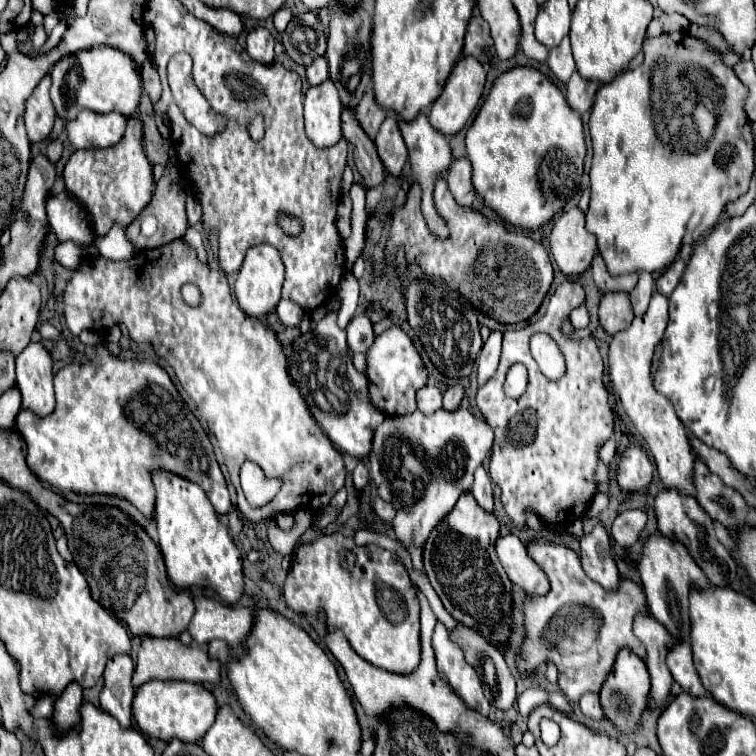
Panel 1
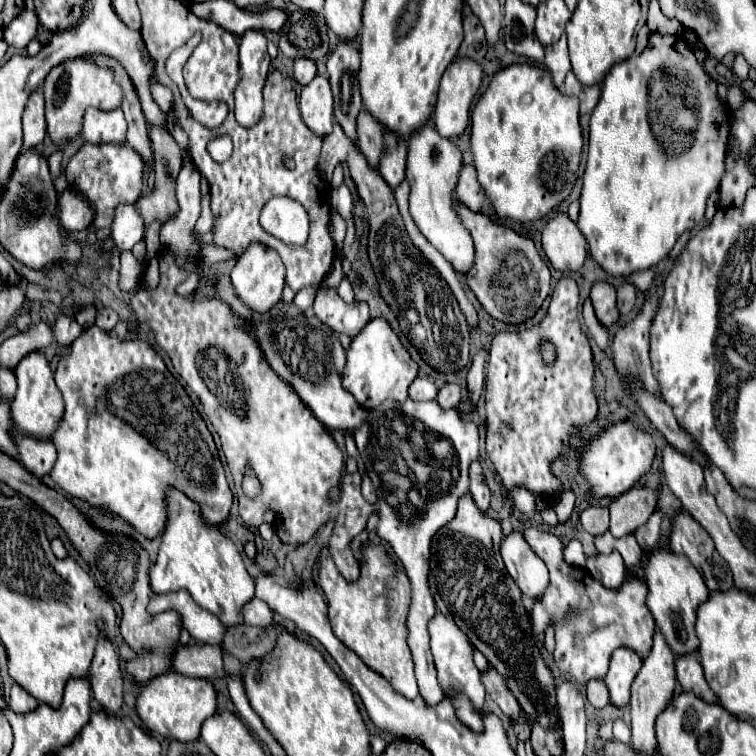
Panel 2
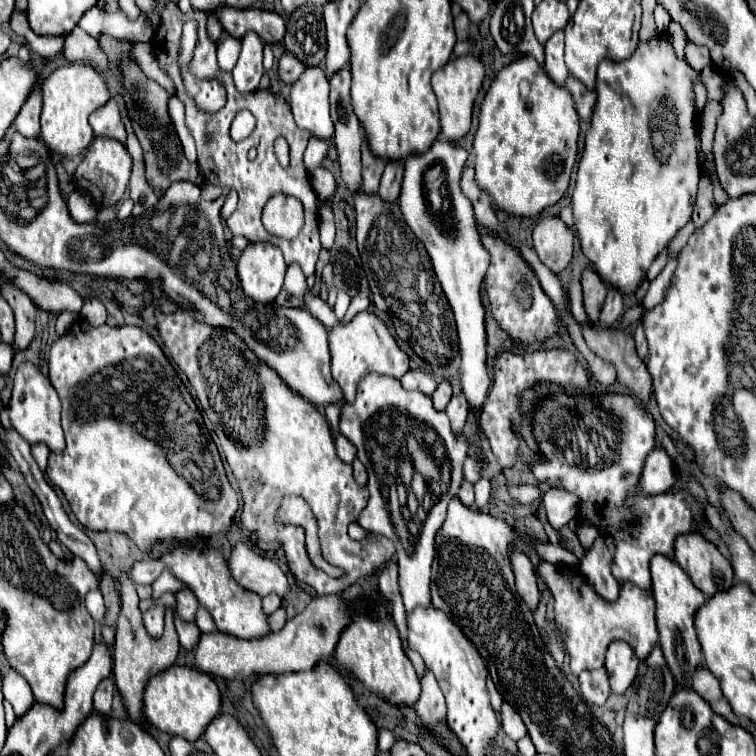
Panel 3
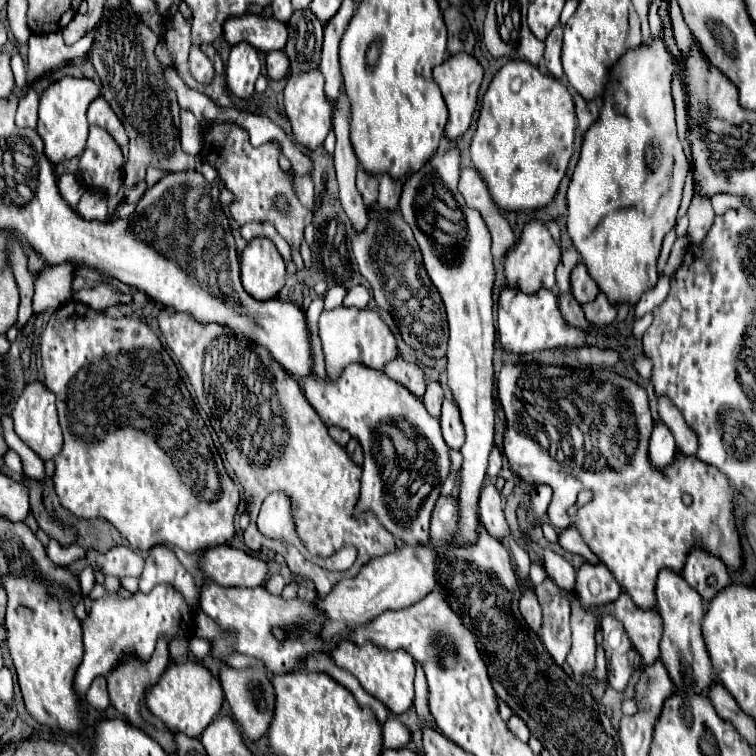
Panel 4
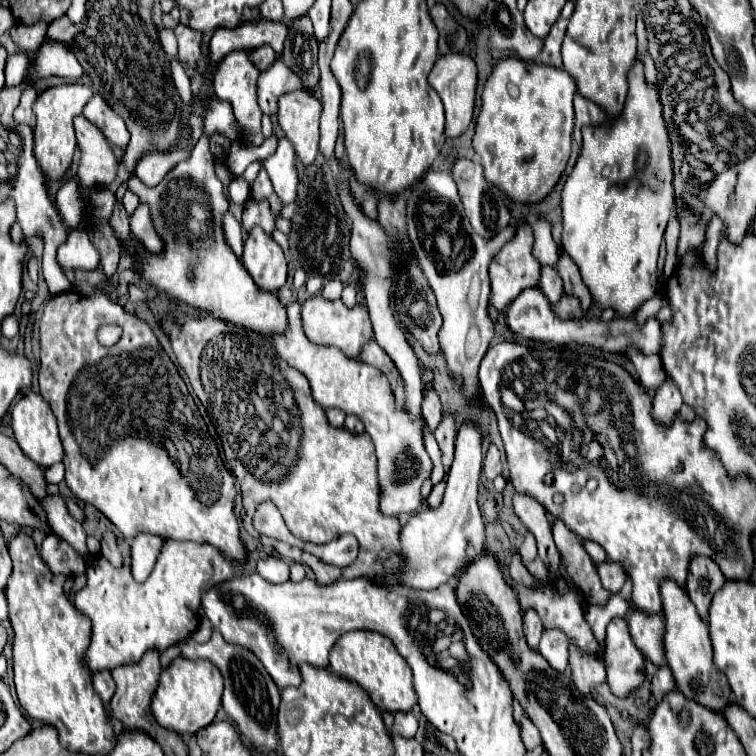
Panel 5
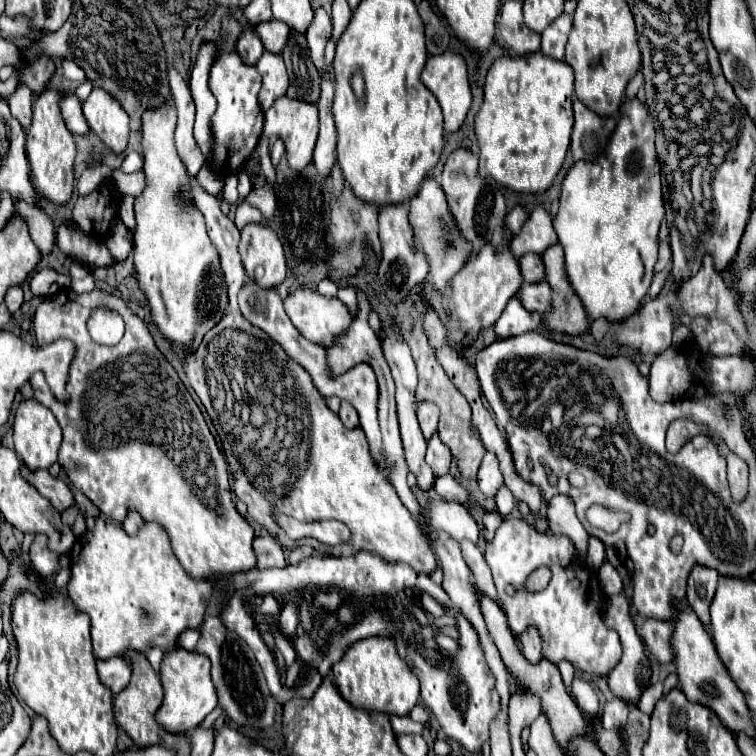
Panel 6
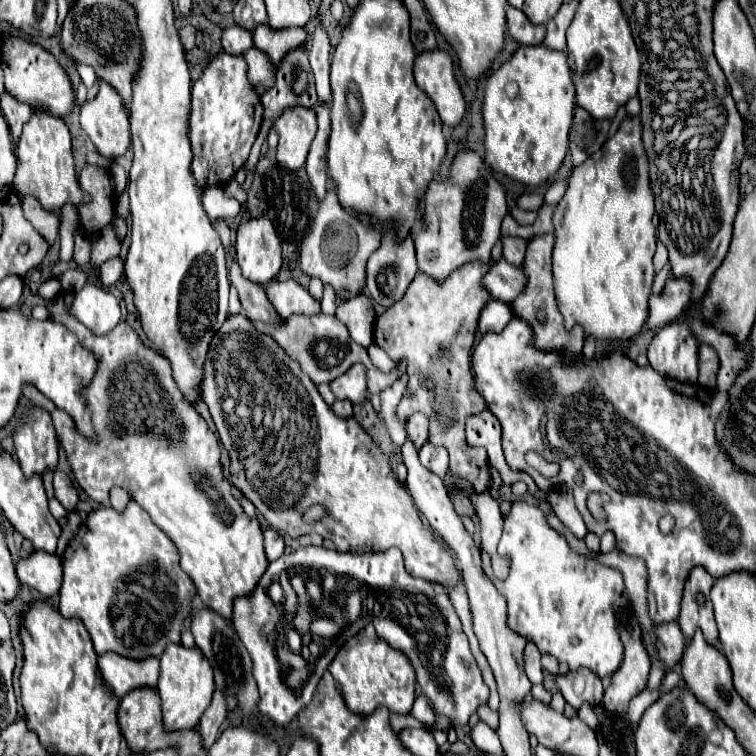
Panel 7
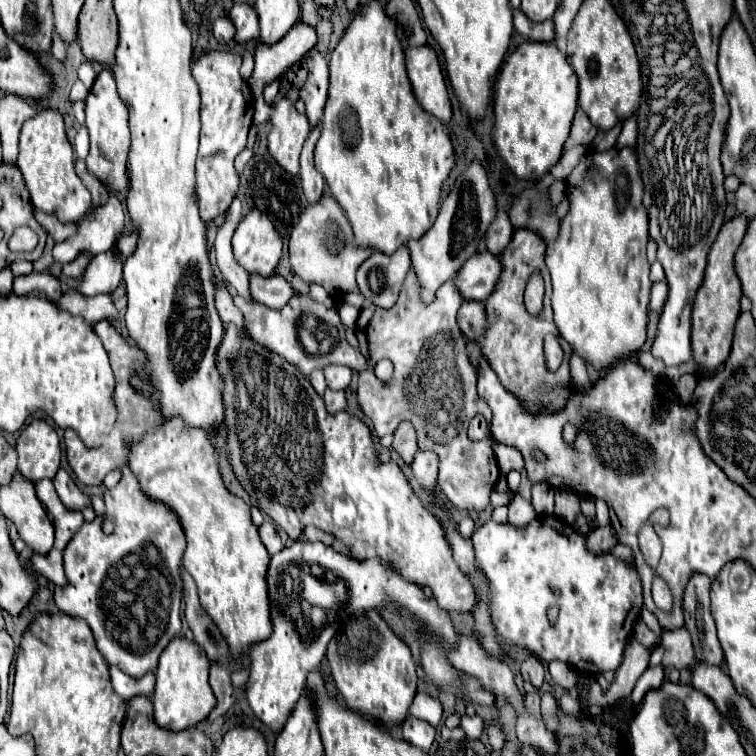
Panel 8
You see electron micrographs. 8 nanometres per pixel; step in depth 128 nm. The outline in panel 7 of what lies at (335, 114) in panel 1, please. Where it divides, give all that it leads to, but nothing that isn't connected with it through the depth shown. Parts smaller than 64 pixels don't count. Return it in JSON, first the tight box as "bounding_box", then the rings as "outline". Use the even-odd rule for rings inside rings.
{"bounding_box":[274,108,316,170],"outline":[[[288,108],[274,122],[278,132],[276,160],[288,170],[298,170],[304,166],[304,156],[308,154],[308,144],[316,134],[316,114],[310,108]]]}

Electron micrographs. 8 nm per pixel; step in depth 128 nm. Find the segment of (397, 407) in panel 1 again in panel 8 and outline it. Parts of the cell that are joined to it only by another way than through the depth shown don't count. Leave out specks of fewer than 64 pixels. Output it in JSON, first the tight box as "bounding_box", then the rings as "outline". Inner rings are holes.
{"bounding_box":[250,274,294,308],"outline":[[[250,274],[250,296],[252,300],[266,304],[270,308],[282,308],[294,296],[294,290],[278,274],[272,274],[270,278]]]}

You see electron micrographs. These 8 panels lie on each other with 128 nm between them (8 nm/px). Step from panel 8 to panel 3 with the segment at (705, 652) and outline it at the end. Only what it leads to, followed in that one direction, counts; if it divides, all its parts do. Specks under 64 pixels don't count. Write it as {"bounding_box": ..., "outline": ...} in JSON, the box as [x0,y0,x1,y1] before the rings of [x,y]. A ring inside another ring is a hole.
{"bounding_box":[674,532,734,598],"outline":[[[698,532],[676,538],[674,558],[678,566],[690,576],[694,586],[700,588],[708,598],[712,598],[716,592],[728,590],[734,584],[730,562],[710,540]]]}

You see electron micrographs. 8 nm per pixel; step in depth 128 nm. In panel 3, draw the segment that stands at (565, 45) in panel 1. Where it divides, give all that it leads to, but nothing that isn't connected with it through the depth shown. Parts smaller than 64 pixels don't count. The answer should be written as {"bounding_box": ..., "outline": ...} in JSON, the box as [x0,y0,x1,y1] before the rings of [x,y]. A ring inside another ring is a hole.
{"bounding_box":[544,30,568,86],"outline":[[[562,30],[554,32],[544,46],[546,46],[546,64],[544,64],[544,70],[546,70],[546,74],[558,86],[564,86],[564,82],[568,78],[568,68],[564,64],[564,32]]]}

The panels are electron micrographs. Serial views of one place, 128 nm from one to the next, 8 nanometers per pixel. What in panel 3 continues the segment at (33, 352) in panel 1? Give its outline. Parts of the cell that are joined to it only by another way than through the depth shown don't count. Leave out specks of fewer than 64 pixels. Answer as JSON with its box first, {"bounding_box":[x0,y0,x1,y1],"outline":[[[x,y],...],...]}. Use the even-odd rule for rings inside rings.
{"bounding_box":[10,362,64,452],"outline":[[[24,362],[14,376],[14,390],[12,390],[12,398],[10,398],[10,420],[16,428],[16,432],[20,432],[20,436],[24,436],[24,440],[28,440],[30,444],[46,444],[50,448],[50,452],[60,452],[64,448],[64,432],[60,426],[60,398],[58,392],[52,388],[50,380],[30,362]]]}

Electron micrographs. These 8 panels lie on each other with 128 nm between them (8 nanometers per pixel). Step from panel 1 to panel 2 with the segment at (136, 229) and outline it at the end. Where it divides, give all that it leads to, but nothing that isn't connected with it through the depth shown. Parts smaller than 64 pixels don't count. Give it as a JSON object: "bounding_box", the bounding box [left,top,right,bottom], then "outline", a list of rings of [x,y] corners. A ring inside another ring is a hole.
{"bounding_box":[136,124,182,224],"outline":[[[150,124],[148,126],[148,136],[150,136],[150,146],[152,146],[152,154],[154,154],[154,190],[144,194],[138,202],[136,202],[136,208],[140,210],[142,218],[146,224],[150,224],[152,220],[166,220],[168,216],[172,216],[174,212],[178,212],[178,202],[176,202],[176,190],[174,190],[174,184],[176,184],[176,176],[182,168],[182,152],[178,148],[178,144],[174,142],[174,138],[168,134],[168,130],[164,126],[156,126],[156,124]]]}

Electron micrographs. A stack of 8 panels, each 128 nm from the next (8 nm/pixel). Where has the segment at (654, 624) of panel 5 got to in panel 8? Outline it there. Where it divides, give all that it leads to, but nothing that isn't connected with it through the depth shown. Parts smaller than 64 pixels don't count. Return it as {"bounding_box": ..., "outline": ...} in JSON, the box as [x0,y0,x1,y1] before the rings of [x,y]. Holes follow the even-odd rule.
{"bounding_box":[662,628,694,670],"outline":[[[678,628],[672,632],[662,632],[662,648],[664,648],[664,660],[662,666],[674,666],[678,670],[684,670],[694,660],[692,642],[686,628]]]}

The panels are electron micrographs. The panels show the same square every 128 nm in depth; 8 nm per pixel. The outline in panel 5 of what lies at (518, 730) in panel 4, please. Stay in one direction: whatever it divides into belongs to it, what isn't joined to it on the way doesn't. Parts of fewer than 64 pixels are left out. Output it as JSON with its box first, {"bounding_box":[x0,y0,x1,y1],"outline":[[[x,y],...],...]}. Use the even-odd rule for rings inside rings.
{"bounding_box":[520,718,542,746],"outline":[[[524,718],[524,720],[522,720],[520,734],[522,734],[522,740],[524,740],[524,744],[526,744],[526,746],[542,746],[540,732],[538,732],[538,728],[536,728],[528,718]]]}

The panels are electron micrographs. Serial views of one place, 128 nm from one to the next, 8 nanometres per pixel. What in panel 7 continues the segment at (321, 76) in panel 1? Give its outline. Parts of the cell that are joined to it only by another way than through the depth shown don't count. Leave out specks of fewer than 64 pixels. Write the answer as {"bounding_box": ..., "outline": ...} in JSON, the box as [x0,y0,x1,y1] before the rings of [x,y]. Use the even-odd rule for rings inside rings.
{"bounding_box":[222,26,252,56],"outline":[[[228,26],[222,30],[222,48],[228,54],[240,56],[248,48],[252,48],[252,32],[240,26]]]}

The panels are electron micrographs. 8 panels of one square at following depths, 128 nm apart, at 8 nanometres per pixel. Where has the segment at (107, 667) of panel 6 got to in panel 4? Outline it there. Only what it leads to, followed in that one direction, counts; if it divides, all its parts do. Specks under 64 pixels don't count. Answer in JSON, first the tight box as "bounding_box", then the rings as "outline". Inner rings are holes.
{"bounding_box":[86,676,110,710],"outline":[[[100,676],[92,682],[92,686],[86,692],[86,700],[96,710],[106,710],[110,706],[110,696],[108,696],[108,690],[106,690],[106,678],[104,676]]]}

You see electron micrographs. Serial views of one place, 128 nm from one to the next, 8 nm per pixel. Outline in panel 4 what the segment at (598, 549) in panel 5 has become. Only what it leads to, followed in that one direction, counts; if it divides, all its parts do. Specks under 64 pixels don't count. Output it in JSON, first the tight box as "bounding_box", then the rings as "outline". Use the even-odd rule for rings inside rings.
{"bounding_box":[560,526,598,562],"outline":[[[572,526],[564,530],[564,538],[560,538],[560,544],[562,544],[564,550],[568,550],[568,552],[572,552],[572,554],[580,554],[580,556],[584,556],[588,562],[598,562],[596,554],[588,548],[588,544],[582,540],[580,532],[576,532],[576,528],[572,528]]]}

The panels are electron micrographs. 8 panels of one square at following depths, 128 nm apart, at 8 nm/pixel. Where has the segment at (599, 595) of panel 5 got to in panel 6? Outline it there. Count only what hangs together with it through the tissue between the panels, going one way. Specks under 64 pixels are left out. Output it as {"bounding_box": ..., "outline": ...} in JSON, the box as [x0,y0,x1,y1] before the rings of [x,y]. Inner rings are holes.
{"bounding_box":[548,494,588,558],"outline":[[[556,494],[550,502],[548,502],[548,524],[552,532],[560,532],[564,536],[568,536],[578,552],[582,554],[582,558],[586,556],[586,548],[588,548],[588,532],[584,530],[584,526],[580,524],[580,520],[576,518],[574,512],[574,502],[570,496],[566,494]]]}

